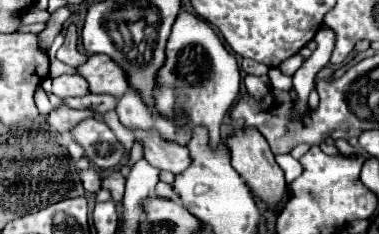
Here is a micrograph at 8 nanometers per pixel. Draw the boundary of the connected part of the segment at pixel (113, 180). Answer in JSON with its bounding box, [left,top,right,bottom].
[103,171,125,201]

